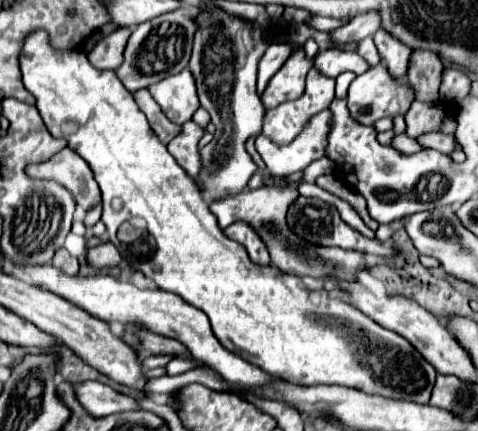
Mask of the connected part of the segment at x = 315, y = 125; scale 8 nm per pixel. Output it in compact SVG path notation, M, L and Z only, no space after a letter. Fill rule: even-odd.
M321 111L289 145L275 145L265 135L255 139L255 147L271 175L293 175L303 171L311 161L325 155L327 137L331 131L331 111Z

